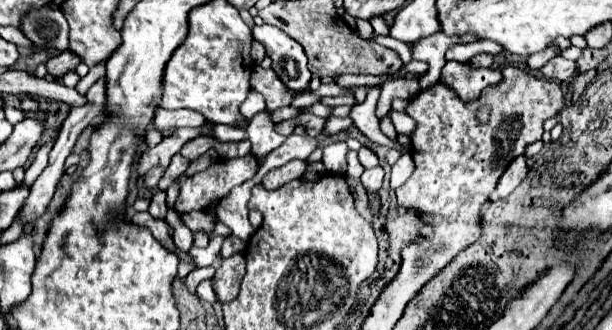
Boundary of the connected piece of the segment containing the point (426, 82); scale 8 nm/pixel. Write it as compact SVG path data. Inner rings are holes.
M437 31L433 33L431 37L423 37L423 41L417 41L411 45L413 49L413 59L419 59L419 61L425 61L429 63L429 71L419 79L421 83L421 89L427 89L431 85L435 85L441 77L441 69L445 65L445 51L455 45L455 43L473 43L477 41L475 35L467 33L467 35L445 35L443 31Z

